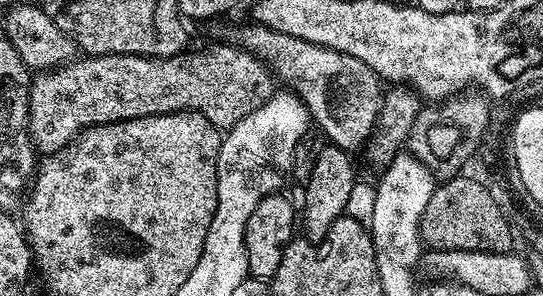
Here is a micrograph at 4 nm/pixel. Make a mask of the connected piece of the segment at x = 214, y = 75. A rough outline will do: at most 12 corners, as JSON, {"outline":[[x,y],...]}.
{"outline":[[234,45],[86,55],[33,76],[30,142],[207,110],[229,129],[272,94]]}

